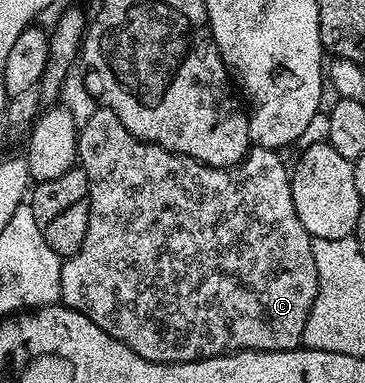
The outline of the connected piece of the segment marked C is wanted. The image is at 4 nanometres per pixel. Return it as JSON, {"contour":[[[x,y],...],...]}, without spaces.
{"contour":[[[99,107],[93,113],[93,117],[89,117],[89,121],[85,121],[79,127],[79,158],[77,163],[83,169],[85,177],[88,178],[88,229],[85,232],[85,239],[75,255],[63,259],[63,268],[61,269],[62,306],[71,307],[75,311],[85,313],[85,317],[89,317],[89,321],[93,321],[93,325],[105,329],[105,333],[109,333],[117,341],[129,345],[129,349],[133,349],[133,353],[137,353],[142,359],[148,359],[154,363],[192,363],[198,359],[212,359],[218,355],[232,355],[234,351],[296,350],[303,342],[305,321],[309,321],[313,301],[319,292],[319,282],[317,281],[317,265],[313,261],[313,249],[311,248],[313,237],[307,232],[305,225],[301,225],[301,221],[297,217],[297,209],[293,205],[293,193],[291,192],[291,171],[288,164],[287,167],[283,164],[283,159],[279,155],[282,154],[278,150],[252,146],[248,150],[247,156],[235,167],[206,167],[201,161],[190,159],[184,155],[174,155],[173,152],[165,150],[164,147],[159,147],[156,143],[146,143],[137,137],[133,137],[133,133],[129,133],[129,129],[125,129],[125,125],[121,125],[121,117],[117,117],[117,113],[113,113],[108,107]]]}

